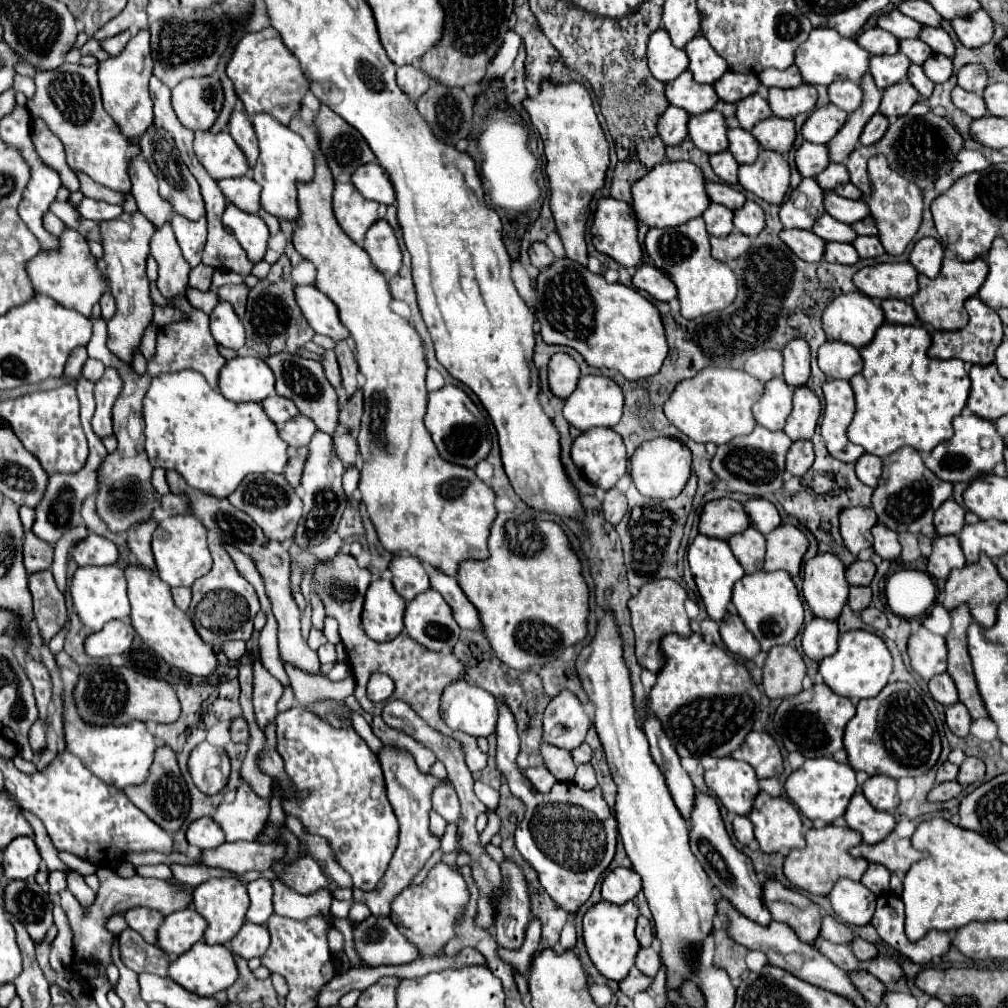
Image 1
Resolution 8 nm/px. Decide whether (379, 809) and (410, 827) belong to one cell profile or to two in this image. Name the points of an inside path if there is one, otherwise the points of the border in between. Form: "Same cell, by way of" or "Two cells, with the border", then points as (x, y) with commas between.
Two cells, with the border (363, 892), (375, 889), (383, 878), (384, 872), (387, 872), (392, 856), (395, 854), (400, 835), (400, 825), (386, 794), (386, 783), (377, 754)

